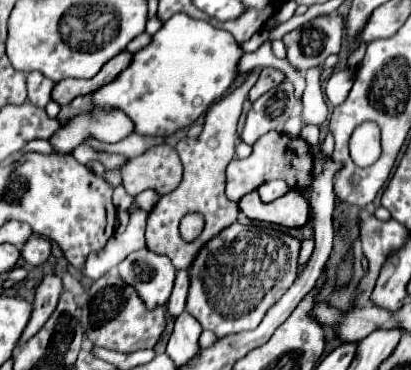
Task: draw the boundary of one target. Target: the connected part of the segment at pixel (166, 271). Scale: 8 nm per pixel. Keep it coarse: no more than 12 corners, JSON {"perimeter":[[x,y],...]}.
{"perimeter":[[139,249],[117,267],[149,309],[169,301],[175,267]]}

